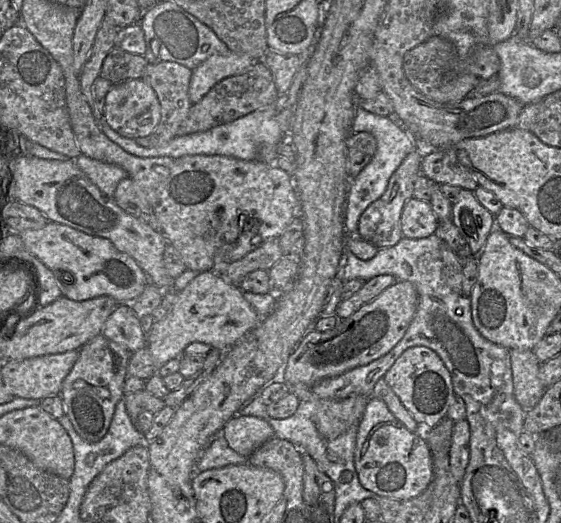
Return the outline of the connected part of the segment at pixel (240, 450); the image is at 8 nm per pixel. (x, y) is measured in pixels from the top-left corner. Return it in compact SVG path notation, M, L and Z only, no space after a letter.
M233 416L225 424L223 436L232 450L244 457L249 457L274 436L274 430L260 417Z

